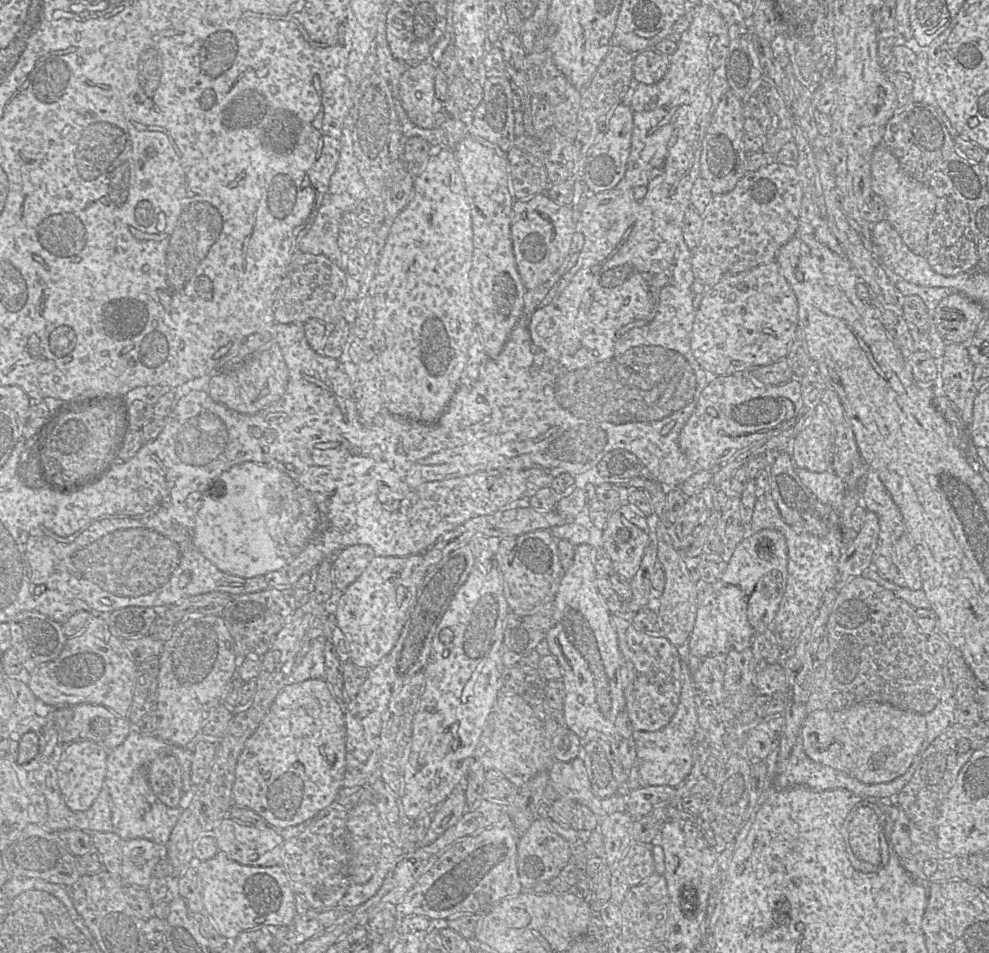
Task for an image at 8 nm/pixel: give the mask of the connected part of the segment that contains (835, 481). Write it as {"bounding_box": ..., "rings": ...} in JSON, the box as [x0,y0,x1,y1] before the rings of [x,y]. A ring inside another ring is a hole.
{"bounding_box":[796,467,846,514],"rings":[[[796,467],[796,473],[803,484],[815,494],[819,501],[829,505],[841,514],[846,487],[833,469],[817,473]]]}

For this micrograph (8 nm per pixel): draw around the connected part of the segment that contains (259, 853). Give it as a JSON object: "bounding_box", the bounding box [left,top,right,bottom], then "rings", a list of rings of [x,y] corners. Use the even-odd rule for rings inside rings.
{"bounding_box":[213,818,285,866],"rings":[[[224,818],[213,830],[220,852],[245,866],[281,866],[285,840],[271,828],[241,825]]]}

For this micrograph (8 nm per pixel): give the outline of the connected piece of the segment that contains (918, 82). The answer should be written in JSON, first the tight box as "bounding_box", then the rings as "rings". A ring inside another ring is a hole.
{"bounding_box":[912,50,959,137],"rings":[[[924,50],[917,54],[917,70],[912,91],[912,100],[914,102],[922,102],[932,106],[945,124],[949,133],[953,137],[959,135],[945,112],[937,103],[928,72],[928,52]]]}

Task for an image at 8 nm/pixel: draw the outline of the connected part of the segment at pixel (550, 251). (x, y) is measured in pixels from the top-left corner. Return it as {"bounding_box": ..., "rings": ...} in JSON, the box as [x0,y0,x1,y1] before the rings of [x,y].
{"bounding_box":[510,193,576,290],"rings":[[[545,193],[515,200],[510,236],[516,266],[526,290],[534,289],[546,282],[561,266],[569,253],[576,222],[571,207],[552,201]]]}

